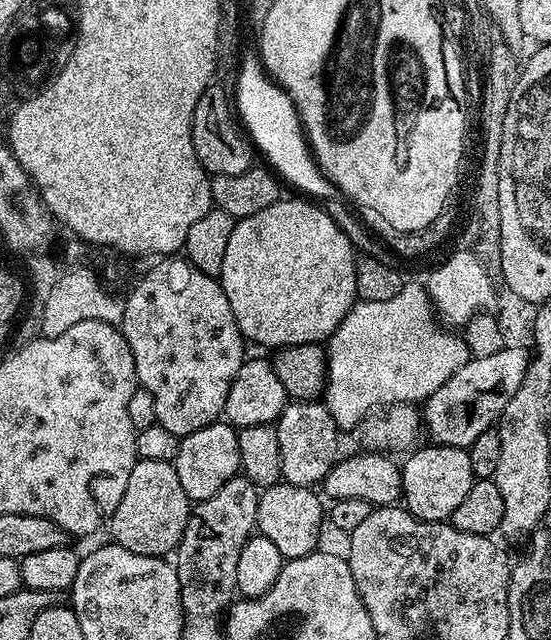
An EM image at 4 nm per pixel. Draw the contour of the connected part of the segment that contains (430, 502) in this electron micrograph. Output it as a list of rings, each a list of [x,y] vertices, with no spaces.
[[[418,445],[401,467],[401,496],[405,509],[424,522],[443,522],[452,519],[455,508],[471,492],[475,480],[471,456],[463,446]]]

